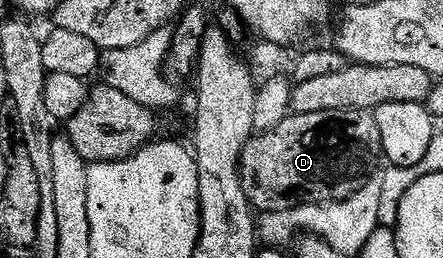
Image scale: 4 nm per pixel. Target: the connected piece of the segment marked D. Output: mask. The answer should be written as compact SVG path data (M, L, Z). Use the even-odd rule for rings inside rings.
M327 111L326 113L306 113L289 115L282 125L278 125L272 131L261 131L253 134L243 153L240 154L240 180L242 189L246 193L248 202L252 204L257 212L267 213L269 211L291 211L293 207L298 207L306 203L337 203L343 199L348 199L354 193L358 193L366 185L366 181L377 174L376 166L382 163L382 133L378 133L378 121L375 114L367 111Z

